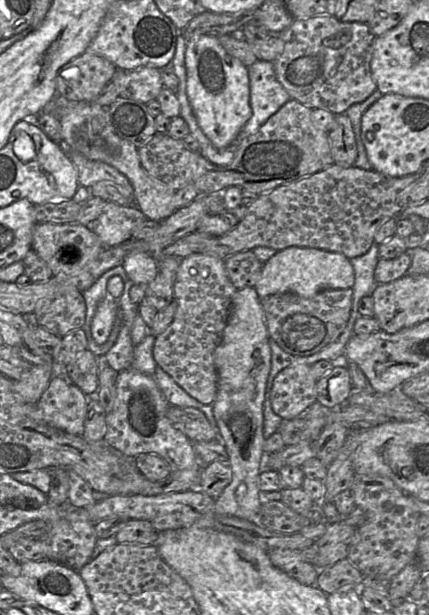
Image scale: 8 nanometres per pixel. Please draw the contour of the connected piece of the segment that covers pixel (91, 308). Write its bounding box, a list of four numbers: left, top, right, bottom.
[82,265,128,350]

